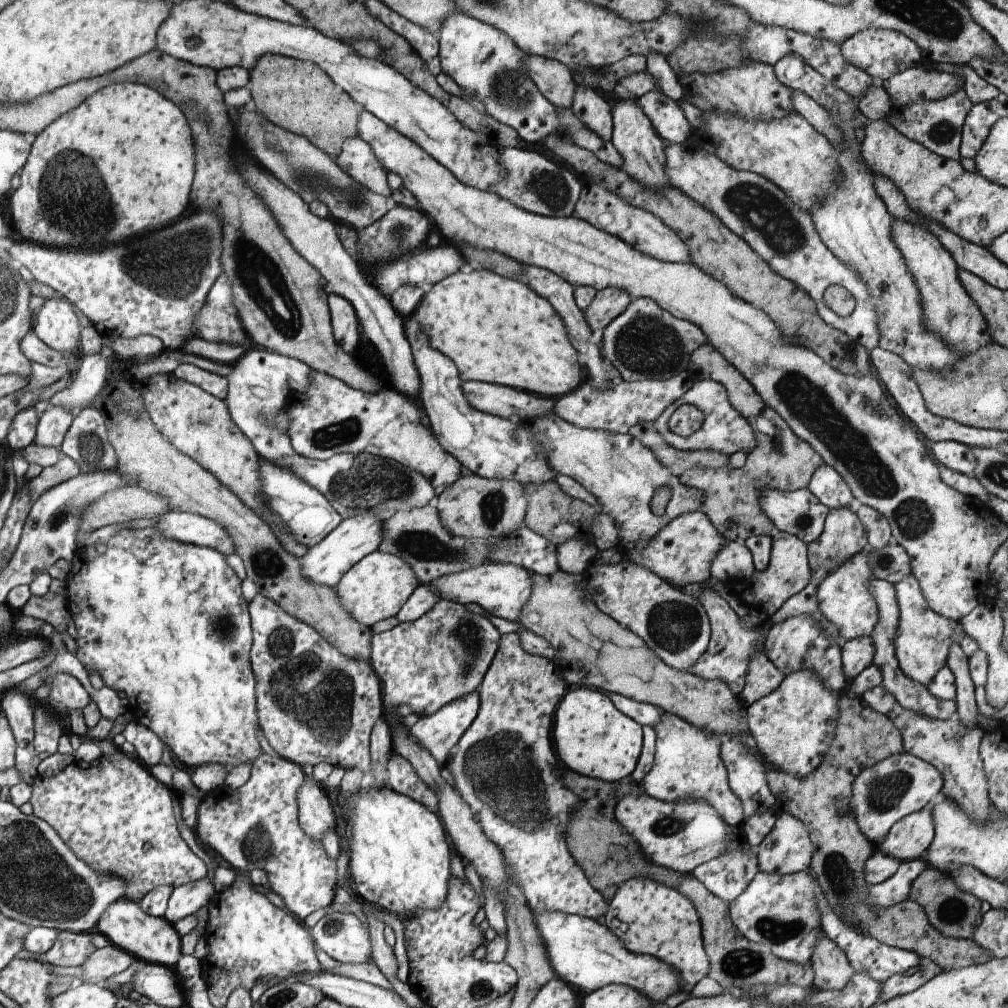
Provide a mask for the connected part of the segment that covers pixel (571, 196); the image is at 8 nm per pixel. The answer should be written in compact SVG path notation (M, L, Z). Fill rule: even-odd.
M520 147L499 148L498 156L507 175L501 183L497 183L494 192L537 215L569 217L573 214L585 185L585 181L576 173L570 172L564 166L558 166L537 152Z

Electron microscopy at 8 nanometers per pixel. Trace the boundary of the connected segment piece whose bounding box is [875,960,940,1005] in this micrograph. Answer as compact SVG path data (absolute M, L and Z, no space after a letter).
M925 961L920 967L908 970L908 972L895 974L891 976L881 986L881 993L879 999L875 1002L886 1002L887 1000L911 993L913 990L920 988L926 984L932 977L936 976L940 971L936 963Z

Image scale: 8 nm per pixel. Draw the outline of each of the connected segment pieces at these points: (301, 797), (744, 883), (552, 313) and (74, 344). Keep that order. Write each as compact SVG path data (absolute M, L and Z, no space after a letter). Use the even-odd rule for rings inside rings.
M305 779L297 792L297 805L302 830L321 842L322 835L335 826L334 811L322 784Z
M738 849L702 863L692 875L729 903L746 890L758 871L756 854L746 856Z
M475 267L468 274L458 271L447 276L425 293L411 316L428 334L430 344L454 361L461 380L496 382L545 397L568 395L582 380L577 347L572 343L562 318L545 297L541 297L524 280L503 277L490 269Z
M48 297L38 309L34 332L61 353L80 352L81 325L74 305L64 297Z

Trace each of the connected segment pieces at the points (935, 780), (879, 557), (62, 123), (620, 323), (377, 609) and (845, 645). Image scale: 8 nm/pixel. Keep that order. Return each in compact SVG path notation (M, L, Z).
M906 752L889 756L871 767L863 768L851 786L851 808L859 829L873 844L880 844L894 823L921 811L944 784L941 772L917 756Z
M896 543L871 550L869 563L876 579L884 579L893 585L912 575L910 557L906 549Z
M114 83L90 95L84 103L73 108L72 111L66 112L65 115L59 116L52 124L49 124L44 131L36 135L32 143L31 153L27 158L22 172L20 172L21 184L14 194L10 196L10 210L12 215L14 230L18 230L19 236L25 241L38 243L50 248L60 250L96 250L104 249L104 246L118 244L120 238L134 236L142 230L148 228L162 228L174 220L186 210L188 206L188 194L194 178L194 142L192 142L192 131L188 124L184 110L177 104L174 104L166 96L149 85L140 83Z
M640 297L633 299L628 308L605 328L600 347L604 358L620 372L624 381L632 382L646 379L663 381L687 371L693 358L693 352L708 342L709 337L705 335L705 331L695 325L693 321L672 316L651 298Z
M376 550L353 564L353 567L342 576L336 591L341 605L360 624L372 627L380 620L386 620L390 616L396 617L420 583L417 573L405 560L402 560L402 557Z
M871 636L842 642L841 661L846 678L855 679L868 665L872 665L875 652Z

